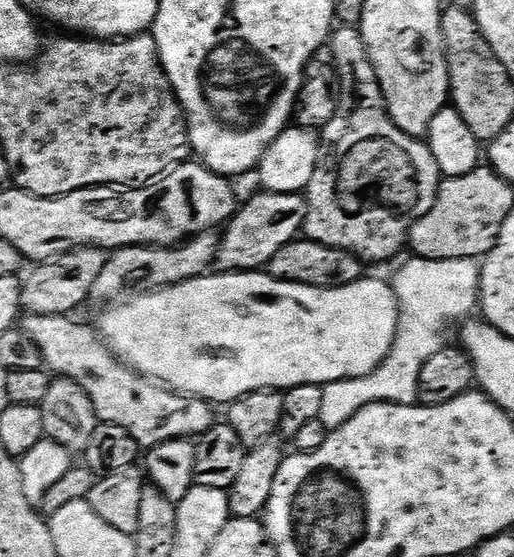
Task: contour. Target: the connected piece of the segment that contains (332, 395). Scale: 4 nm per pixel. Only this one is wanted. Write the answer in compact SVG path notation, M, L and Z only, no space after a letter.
M407 257L408 260L392 277L394 295L398 301L398 331L388 356L368 376L345 378L322 387L324 400L320 403L318 419L327 431L340 428L360 408L377 402L395 402L413 406L419 401L420 368L440 348L448 345L446 333L475 313L478 301L480 266L473 258L460 260L428 260Z

